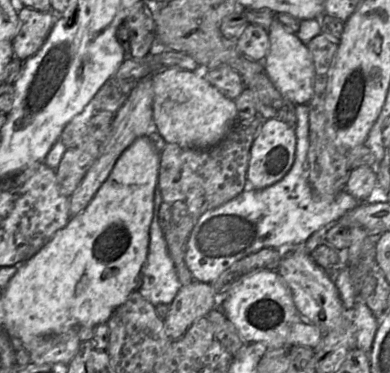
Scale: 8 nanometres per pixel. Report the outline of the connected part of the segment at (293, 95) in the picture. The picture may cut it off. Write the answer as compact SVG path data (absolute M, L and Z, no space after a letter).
M274 19L268 28L269 48L263 60L265 73L283 98L296 105L308 104L314 94L314 64L312 56L296 34L287 32Z

